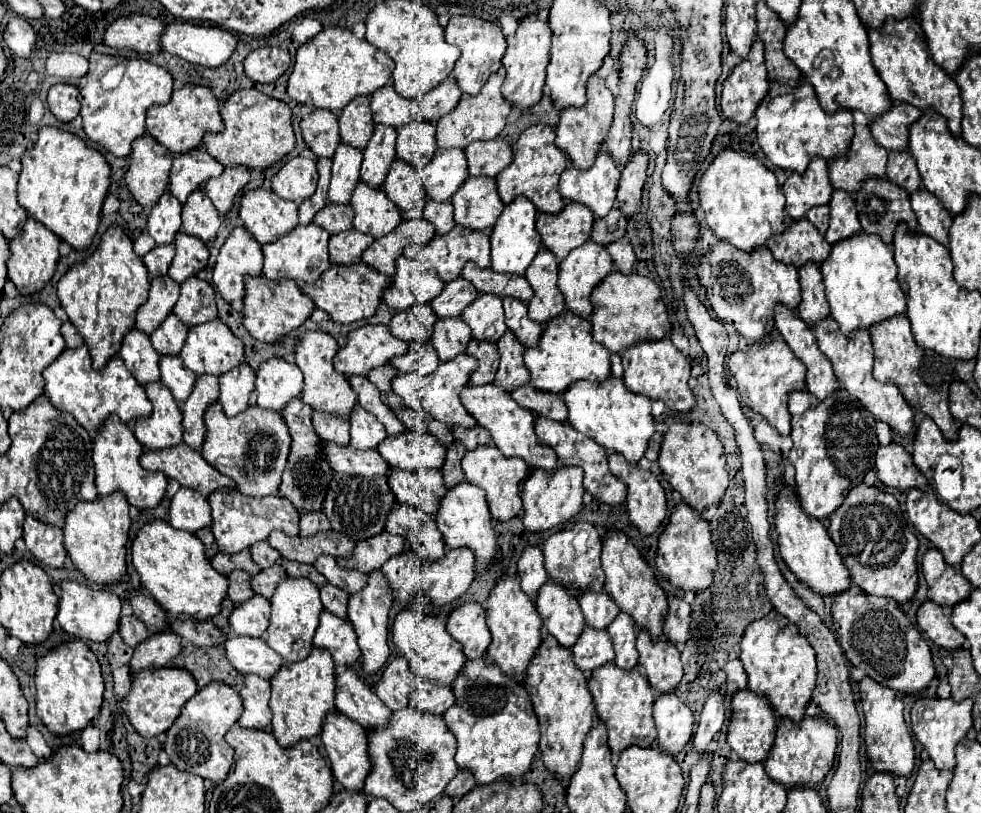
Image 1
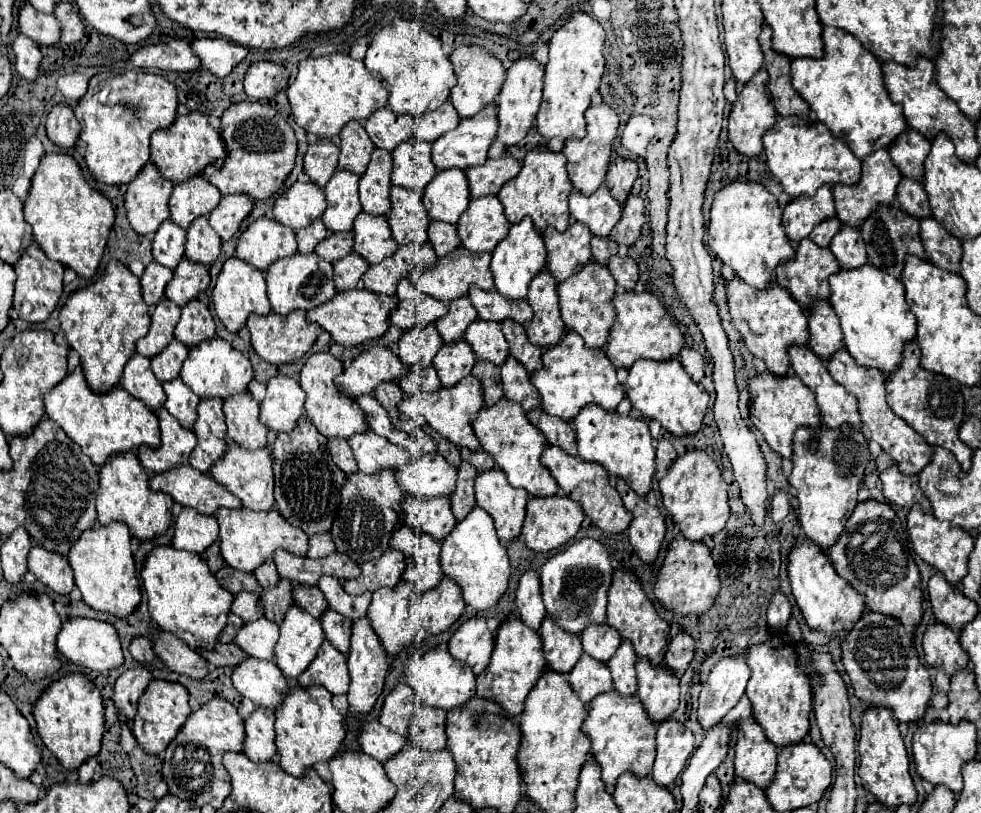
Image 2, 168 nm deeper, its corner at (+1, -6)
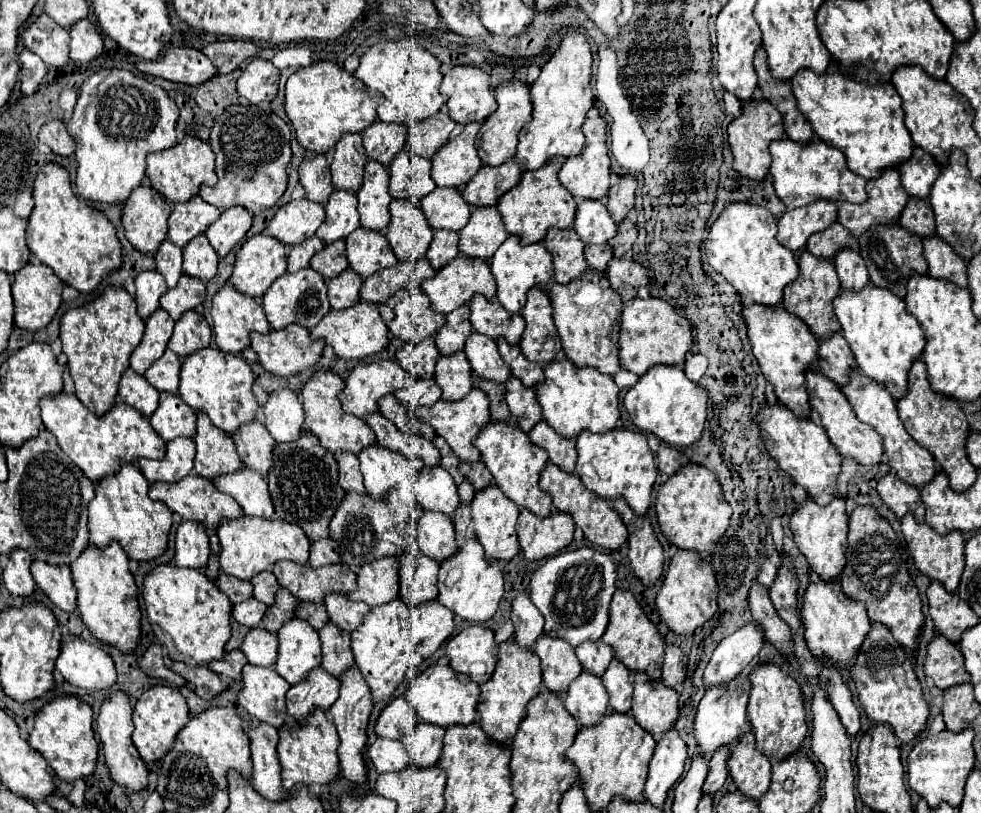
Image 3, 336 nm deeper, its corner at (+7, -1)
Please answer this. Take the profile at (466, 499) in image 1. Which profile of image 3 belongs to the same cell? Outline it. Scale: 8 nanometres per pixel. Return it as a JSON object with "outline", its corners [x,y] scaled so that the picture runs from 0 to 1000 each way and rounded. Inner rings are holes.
{"outline":[[[485,662],[473,667],[469,677],[451,691],[449,708],[446,708],[446,740],[455,748],[459,748],[465,758],[479,765],[495,765],[504,758],[508,750],[510,736],[514,731],[514,711],[512,711],[512,696],[508,691],[495,691],[491,672],[485,667]]]}

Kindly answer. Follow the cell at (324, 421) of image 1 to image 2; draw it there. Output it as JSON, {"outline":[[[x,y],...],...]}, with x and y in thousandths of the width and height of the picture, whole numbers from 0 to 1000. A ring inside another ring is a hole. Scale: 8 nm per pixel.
{"outline":[[[334,540],[334,555],[338,560],[338,567],[351,579],[351,582],[359,582],[363,579],[363,567],[359,562],[359,552],[355,547],[355,542],[351,540]]]}

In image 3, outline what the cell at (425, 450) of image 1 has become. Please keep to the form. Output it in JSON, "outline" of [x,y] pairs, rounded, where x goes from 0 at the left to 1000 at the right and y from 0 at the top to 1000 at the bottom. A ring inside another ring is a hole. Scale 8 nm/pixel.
{"outline":[[[451,573],[432,576],[422,595],[422,608],[432,627],[463,635],[463,627],[467,622],[465,595]]]}

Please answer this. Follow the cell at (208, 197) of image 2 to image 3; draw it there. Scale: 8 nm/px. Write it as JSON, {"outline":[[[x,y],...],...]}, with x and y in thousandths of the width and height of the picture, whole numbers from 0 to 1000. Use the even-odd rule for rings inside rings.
{"outline":[[[198,241],[194,248],[188,251],[177,251],[175,256],[177,258],[171,273],[171,295],[183,305],[188,305],[190,298],[200,293],[202,288],[208,288],[208,283],[226,263],[226,258],[210,251],[204,241]]]}

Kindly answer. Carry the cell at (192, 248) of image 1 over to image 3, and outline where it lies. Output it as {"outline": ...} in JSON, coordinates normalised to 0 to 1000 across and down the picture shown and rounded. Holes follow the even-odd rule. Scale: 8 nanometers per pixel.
{"outline":[[[186,337],[186,342],[181,344],[181,352],[177,357],[171,357],[165,367],[163,367],[163,376],[165,381],[169,381],[173,386],[173,391],[177,396],[181,396],[181,391],[192,384],[192,381],[200,381],[210,367],[210,354],[204,344],[198,344],[190,337]]]}

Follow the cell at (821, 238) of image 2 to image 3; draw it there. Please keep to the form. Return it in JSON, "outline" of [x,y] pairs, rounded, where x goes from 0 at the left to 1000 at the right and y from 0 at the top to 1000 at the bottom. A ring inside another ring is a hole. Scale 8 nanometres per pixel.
{"outline":[[[850,276],[834,288],[828,288],[824,300],[822,300],[822,308],[834,317],[842,317],[842,320],[848,320],[856,308],[860,305],[866,305],[866,308],[873,308],[877,310],[877,303],[875,303],[875,293],[871,293],[866,288],[866,283],[862,283],[858,276]]]}

